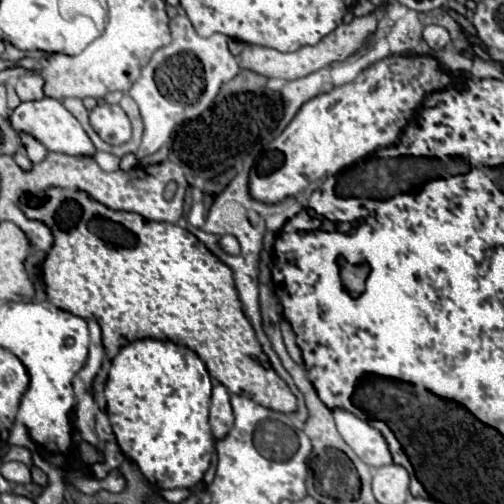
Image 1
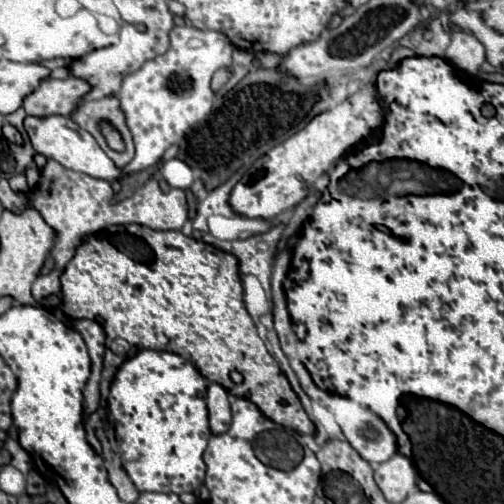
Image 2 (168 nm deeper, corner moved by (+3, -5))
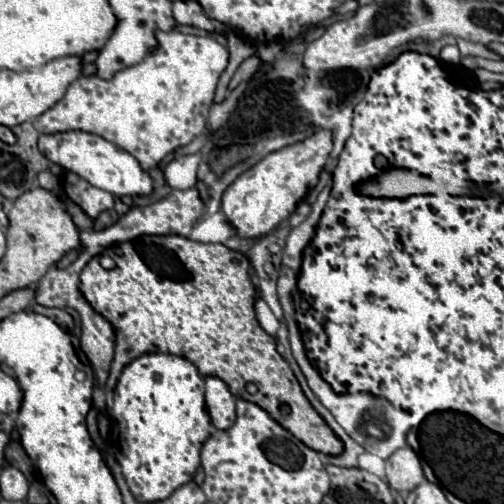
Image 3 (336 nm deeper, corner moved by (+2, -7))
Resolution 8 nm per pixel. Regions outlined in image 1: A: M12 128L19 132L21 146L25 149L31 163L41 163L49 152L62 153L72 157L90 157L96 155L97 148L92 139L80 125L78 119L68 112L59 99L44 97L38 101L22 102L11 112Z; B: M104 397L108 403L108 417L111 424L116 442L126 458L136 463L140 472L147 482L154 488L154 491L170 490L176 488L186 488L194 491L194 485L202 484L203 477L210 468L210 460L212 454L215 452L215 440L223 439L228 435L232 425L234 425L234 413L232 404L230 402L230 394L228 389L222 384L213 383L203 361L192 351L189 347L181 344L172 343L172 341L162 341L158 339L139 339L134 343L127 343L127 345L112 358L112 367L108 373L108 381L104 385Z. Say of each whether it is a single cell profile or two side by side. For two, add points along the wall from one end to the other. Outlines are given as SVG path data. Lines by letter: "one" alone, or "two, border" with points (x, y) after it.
A: two, border (19, 132), (31, 134), (48, 152)
B: two, border (214, 384), (210, 391), (208, 423), (215, 439)

